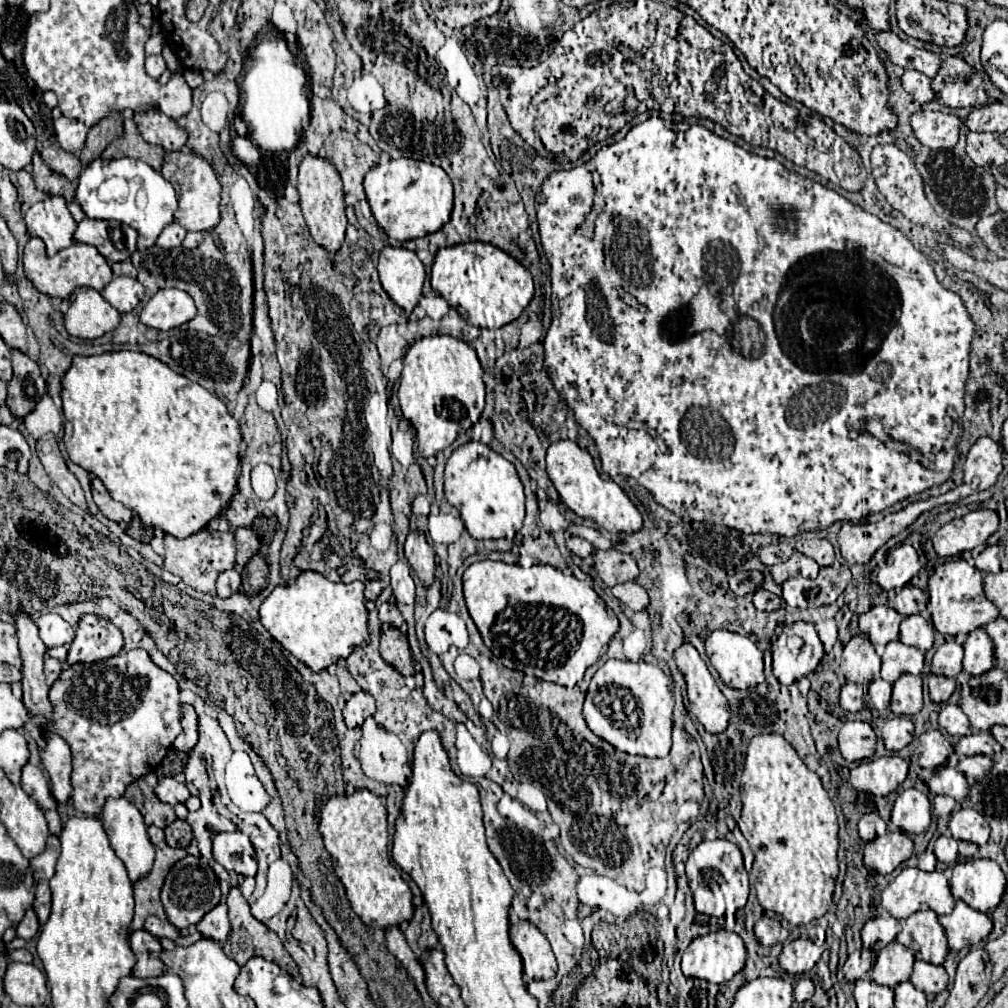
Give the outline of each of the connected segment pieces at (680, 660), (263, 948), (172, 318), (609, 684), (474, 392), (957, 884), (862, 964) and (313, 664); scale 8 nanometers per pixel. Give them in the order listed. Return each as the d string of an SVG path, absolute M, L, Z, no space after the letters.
M683 643L679 649L675 649L675 663L677 669L681 671L681 675L685 677L687 683L687 699L689 699L689 713L709 731L709 733L721 733L727 729L729 725L729 705L725 695L719 691L719 687L715 685L715 679L711 677L705 661L701 659L701 655L697 653L697 649L691 643Z
M231 887L229 895L227 895L227 907L229 907L229 921L231 921L231 933L229 933L229 939L227 943L223 945L225 953L237 963L237 965L243 965L249 957L263 957L267 961L273 961L277 963L281 969L285 969L289 975L297 977L299 975L299 967L297 963L291 959L291 955L285 951L281 939L277 937L275 931L271 931L269 927L265 927L261 921L257 921L251 911L249 911L249 903L245 901L245 897L241 895L239 887Z
M159 289L141 311L141 321L153 329L173 329L195 317L197 309L187 291Z
M609 659L591 677L583 703L583 717L597 737L605 739L619 751L643 757L665 757L671 749L673 705L673 681L657 665Z
M449 335L415 341L405 355L403 365L397 393L401 413L415 429L419 453L431 457L449 447L461 431L471 429L479 421L485 407L483 369L477 353L461 339Z
M963 859L955 863L949 885L955 899L991 915L1003 901L1007 877L991 859Z
M857 949L849 954L842 971L849 983L864 977L872 965L872 953L870 949Z
M303 571L295 581L277 585L261 603L263 627L301 663L315 673L347 657L355 647L367 645L367 609L363 583L333 583L321 573Z

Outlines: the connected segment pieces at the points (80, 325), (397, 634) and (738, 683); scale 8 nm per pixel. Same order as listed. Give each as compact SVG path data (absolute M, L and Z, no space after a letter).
M77 289L71 307L65 313L65 327L69 335L79 339L95 339L113 331L121 321L117 309L103 301L103 295L95 289Z
M385 625L381 631L381 645L379 645L381 657L399 673L403 675L413 675L413 657L411 657L411 649L407 643L407 637L391 625Z
M725 629L713 631L705 641L705 651L727 687L755 689L765 681L763 653L749 637Z

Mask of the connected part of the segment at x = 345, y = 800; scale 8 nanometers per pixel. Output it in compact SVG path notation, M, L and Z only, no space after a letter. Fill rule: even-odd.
M367 789L355 791L353 795L331 797L321 809L319 831L323 835L325 849L333 857L335 873L347 889L347 899L365 925L387 929L413 917L411 889L389 861L385 797Z

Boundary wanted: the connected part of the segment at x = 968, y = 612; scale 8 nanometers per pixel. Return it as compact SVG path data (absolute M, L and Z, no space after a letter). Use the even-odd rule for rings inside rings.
M955 559L939 565L929 575L929 603L927 609L933 617L933 625L943 635L971 633L999 617L999 609L983 593L983 573L969 565L965 559Z

